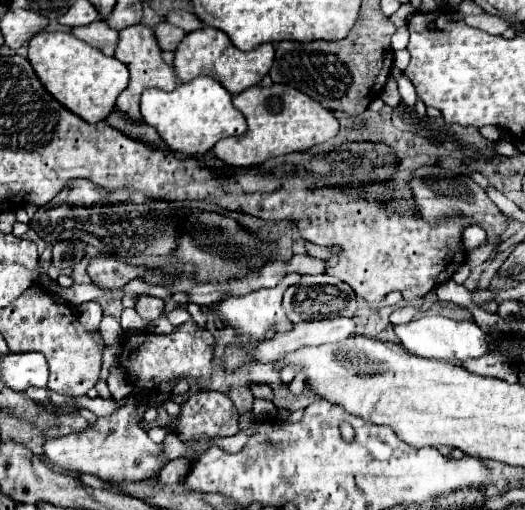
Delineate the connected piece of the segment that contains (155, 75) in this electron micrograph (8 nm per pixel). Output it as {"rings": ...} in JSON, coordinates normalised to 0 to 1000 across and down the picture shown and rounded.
{"rings":[[[265,45],[265,49],[253,49],[253,53],[242,53],[242,57],[227,61],[227,84],[223,84],[223,96],[219,96],[219,112],[227,120],[234,120],[246,131],[246,143],[250,143],[242,175],[223,190],[223,210],[230,218],[238,218],[250,233],[269,233],[265,190],[269,190],[272,175],[299,171],[299,175],[310,175],[310,178],[330,178],[337,171],[333,139],[330,139],[326,127],[318,127],[310,120],[299,73],[295,73],[291,57],[276,45]]]}

